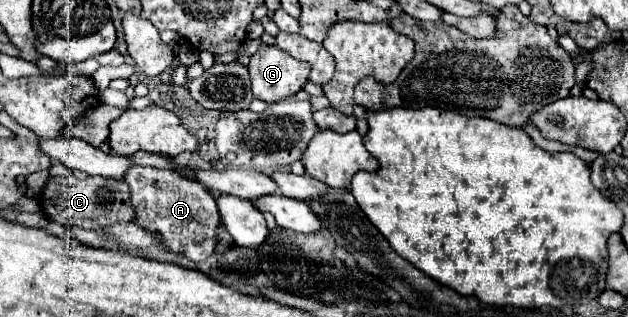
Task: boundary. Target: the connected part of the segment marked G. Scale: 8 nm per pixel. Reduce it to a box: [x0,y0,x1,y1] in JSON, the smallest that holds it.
[248,44,310,102]

